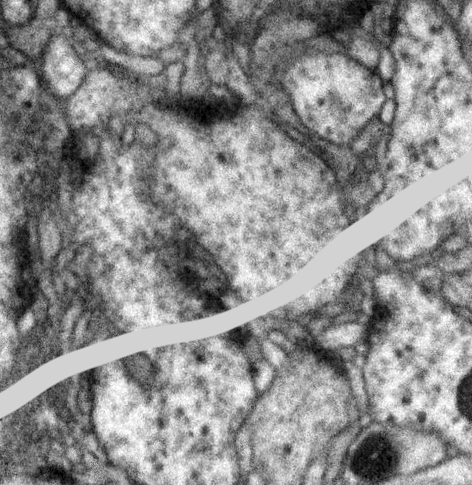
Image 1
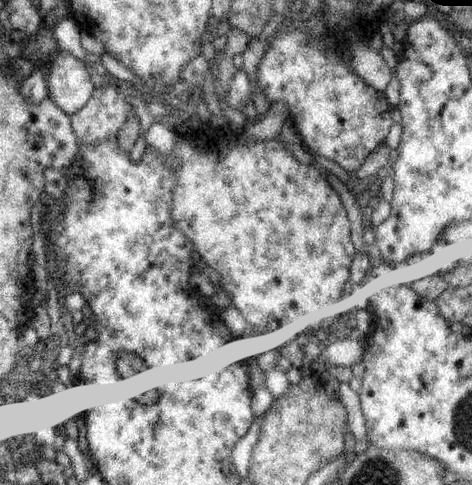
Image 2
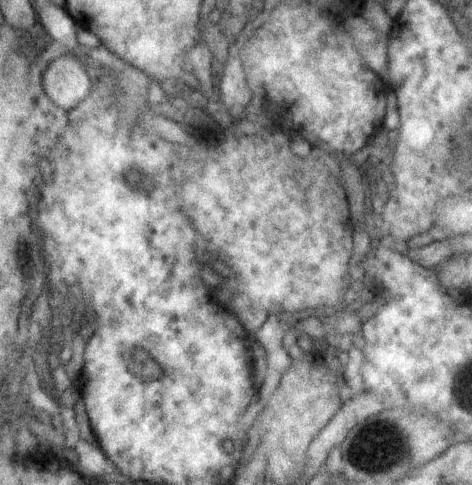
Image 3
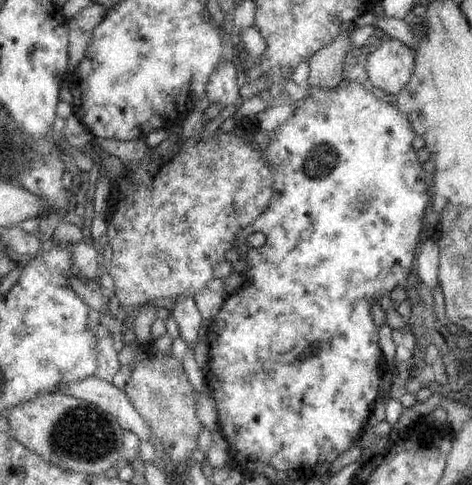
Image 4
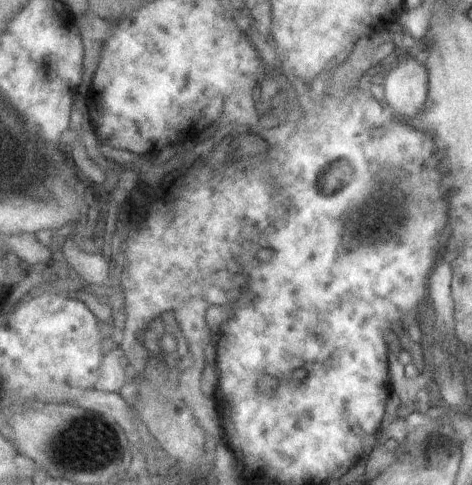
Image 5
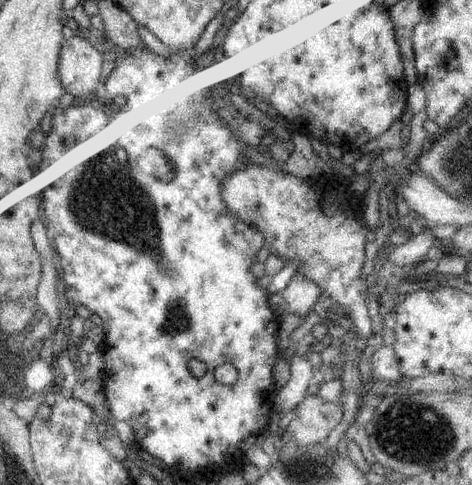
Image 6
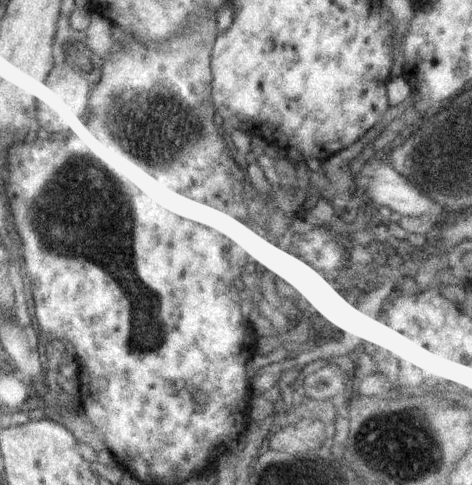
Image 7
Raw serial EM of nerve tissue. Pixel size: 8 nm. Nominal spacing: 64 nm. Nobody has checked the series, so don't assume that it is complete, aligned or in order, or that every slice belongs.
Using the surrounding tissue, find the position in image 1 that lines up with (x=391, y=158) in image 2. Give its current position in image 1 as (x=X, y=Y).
(x=385, y=134)

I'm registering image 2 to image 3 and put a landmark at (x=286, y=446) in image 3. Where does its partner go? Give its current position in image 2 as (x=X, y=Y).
(x=285, y=477)

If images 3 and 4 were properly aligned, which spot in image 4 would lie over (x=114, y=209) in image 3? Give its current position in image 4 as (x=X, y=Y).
(x=345, y=191)

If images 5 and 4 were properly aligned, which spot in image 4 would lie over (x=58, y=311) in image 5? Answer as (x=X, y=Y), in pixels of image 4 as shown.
(x=48, y=300)

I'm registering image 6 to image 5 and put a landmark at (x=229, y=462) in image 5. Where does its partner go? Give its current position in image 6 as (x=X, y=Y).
(x=261, y=448)

